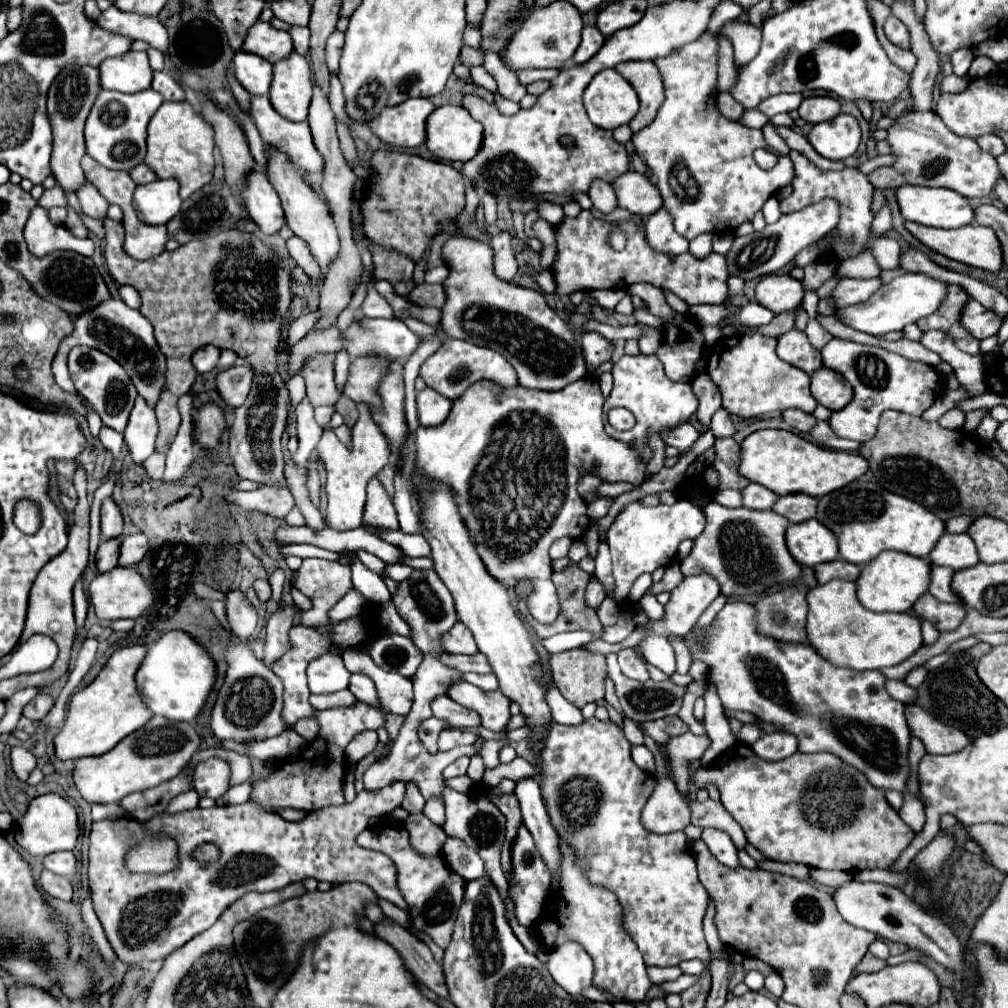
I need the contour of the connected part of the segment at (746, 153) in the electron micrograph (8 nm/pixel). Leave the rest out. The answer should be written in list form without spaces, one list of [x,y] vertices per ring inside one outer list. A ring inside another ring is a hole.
[[[705,32],[669,56],[655,58],[665,84],[665,102],[651,126],[633,134],[635,150],[647,164],[647,178],[659,188],[663,204],[675,220],[675,230],[687,240],[693,240],[701,232],[735,230],[751,220],[777,188],[793,180],[793,162],[787,154],[781,154],[773,170],[761,170],[755,164],[755,148],[777,152],[765,142],[761,130],[747,128],[719,112],[717,52],[719,38]],[[671,178],[675,178],[673,184],[669,182]]]

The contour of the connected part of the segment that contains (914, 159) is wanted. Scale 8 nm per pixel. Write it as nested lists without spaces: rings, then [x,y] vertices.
[[[905,110],[905,114],[887,128],[885,140],[895,156],[891,168],[903,174],[905,182],[911,186],[943,186],[977,200],[993,190],[1001,174],[991,154],[983,152],[973,138],[951,132],[933,110]]]

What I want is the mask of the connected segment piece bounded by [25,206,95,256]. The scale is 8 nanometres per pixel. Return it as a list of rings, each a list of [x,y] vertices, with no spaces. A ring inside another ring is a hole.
[[[37,206],[25,226],[25,240],[35,256],[47,256],[55,250],[71,250],[77,254],[93,256],[95,245],[92,239],[73,236],[67,228],[49,220],[47,210]]]

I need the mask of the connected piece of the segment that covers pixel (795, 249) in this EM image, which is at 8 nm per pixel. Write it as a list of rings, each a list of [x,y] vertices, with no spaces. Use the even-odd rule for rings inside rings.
[[[825,200],[817,202],[817,206],[807,206],[801,212],[785,214],[775,224],[767,224],[761,232],[753,232],[749,236],[737,236],[733,238],[733,246],[727,252],[727,270],[731,276],[739,276],[743,280],[757,280],[769,274],[775,274],[775,270],[785,268],[803,248],[809,244],[821,240],[827,232],[831,232],[839,222],[837,202]]]

